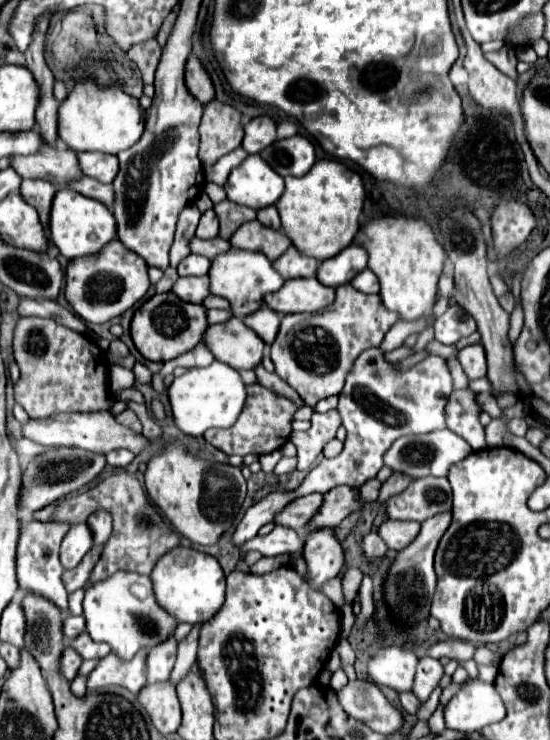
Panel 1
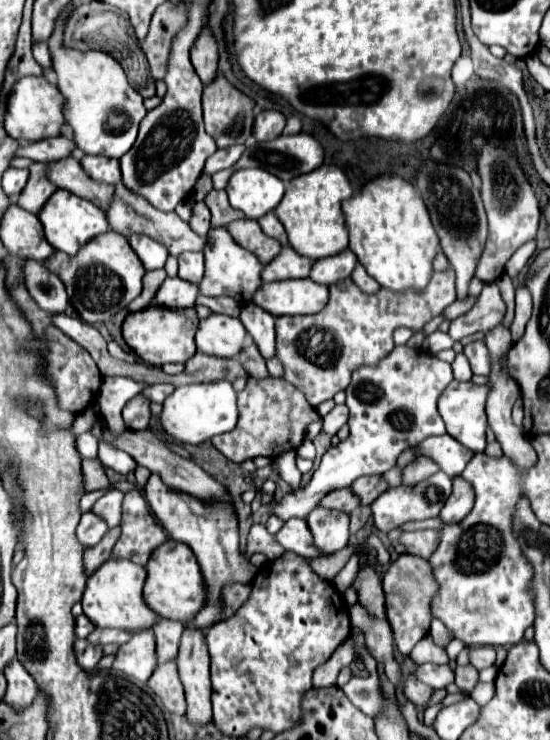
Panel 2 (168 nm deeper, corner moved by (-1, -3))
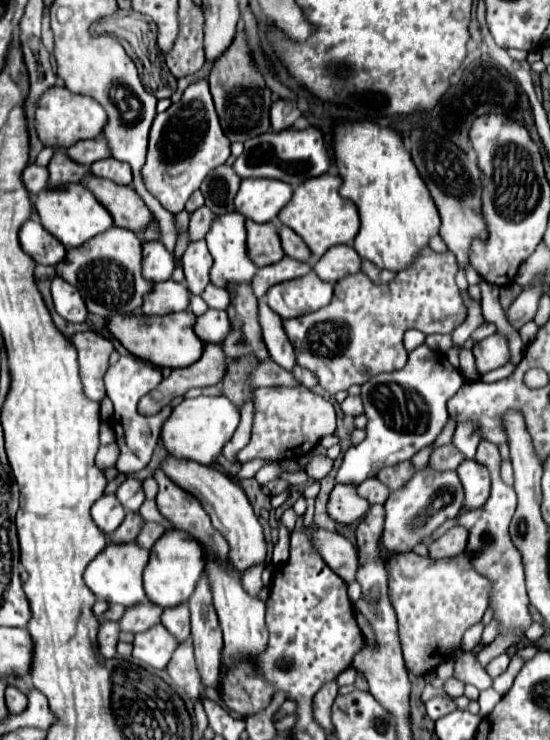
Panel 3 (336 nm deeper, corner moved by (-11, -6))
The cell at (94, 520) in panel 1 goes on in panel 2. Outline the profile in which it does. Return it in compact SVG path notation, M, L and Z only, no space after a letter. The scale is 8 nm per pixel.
M111 489L107 491L93 507L97 515L101 515L109 527L117 527L121 523L121 503L123 503L123 491Z

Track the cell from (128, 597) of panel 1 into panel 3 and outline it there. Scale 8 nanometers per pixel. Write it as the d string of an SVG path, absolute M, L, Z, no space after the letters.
M109 544L99 558L95 558L87 570L85 570L85 584L89 590L109 602L109 604L121 604L123 608L131 608L139 602L147 602L145 590L143 590L143 570L149 562L149 552L145 548L139 548L137 544Z

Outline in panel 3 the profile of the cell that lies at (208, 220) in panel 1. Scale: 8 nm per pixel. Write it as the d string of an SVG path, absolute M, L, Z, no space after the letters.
M207 206L197 208L191 214L191 222L189 222L189 236L191 240L203 240L211 228L211 222L215 220L215 214L211 210L207 210Z

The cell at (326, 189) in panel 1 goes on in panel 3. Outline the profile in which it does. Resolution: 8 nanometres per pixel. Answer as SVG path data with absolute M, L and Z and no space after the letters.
M333 172L321 174L319 178L311 178L303 182L299 188L295 188L293 198L279 212L281 224L289 226L303 238L313 258L321 258L335 244L351 244L355 234L359 232L359 214L355 210L355 204L339 196L341 184L343 180Z

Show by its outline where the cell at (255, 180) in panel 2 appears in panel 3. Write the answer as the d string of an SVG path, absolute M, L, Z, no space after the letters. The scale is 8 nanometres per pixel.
M247 178L241 180L241 188L235 196L235 208L239 214L255 222L271 222L291 196L293 188L285 182L273 178Z

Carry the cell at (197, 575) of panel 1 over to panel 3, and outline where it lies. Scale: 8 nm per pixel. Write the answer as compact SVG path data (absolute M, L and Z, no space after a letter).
M167 530L153 546L149 564L143 572L143 586L147 598L161 606L161 608L173 608L179 604L189 602L191 592L195 592L195 586L205 570L205 550L203 546L185 534L183 530Z

